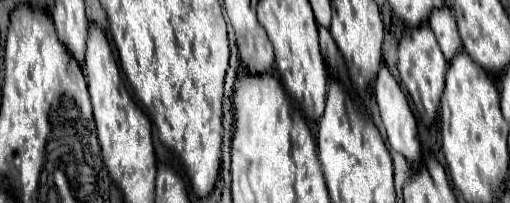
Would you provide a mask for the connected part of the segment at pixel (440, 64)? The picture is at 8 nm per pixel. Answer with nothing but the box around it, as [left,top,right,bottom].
[397,24,447,126]

